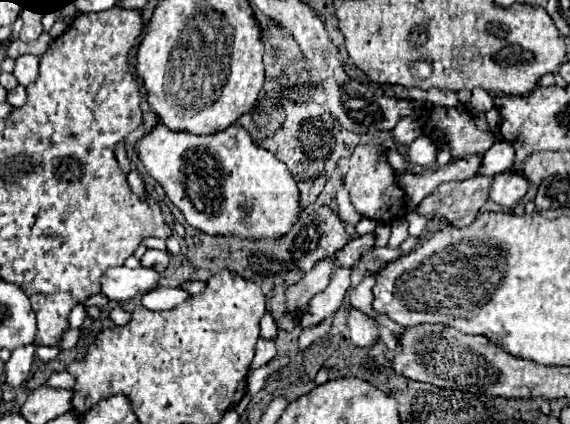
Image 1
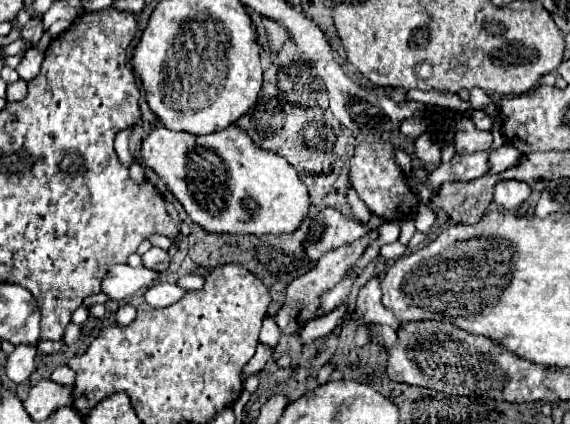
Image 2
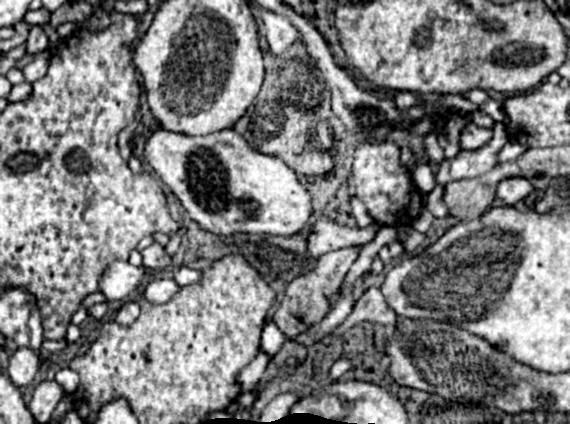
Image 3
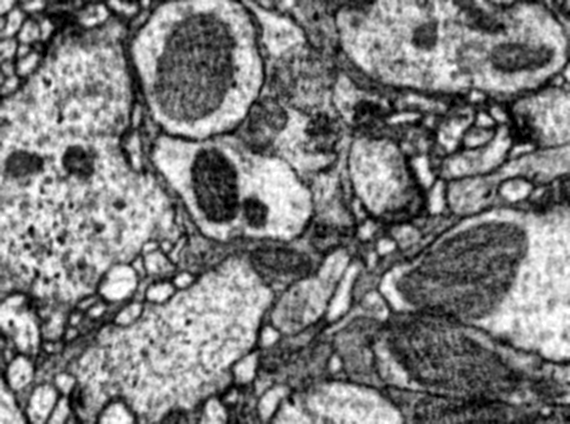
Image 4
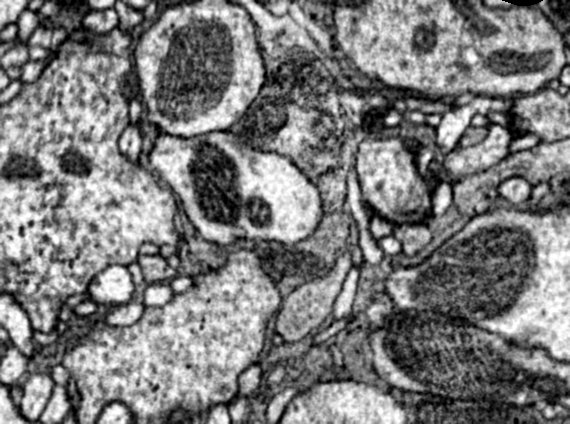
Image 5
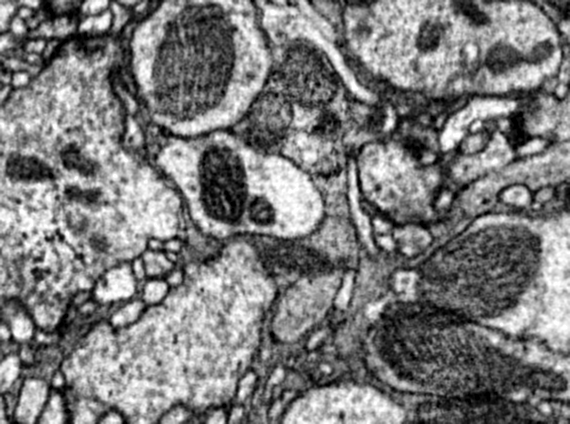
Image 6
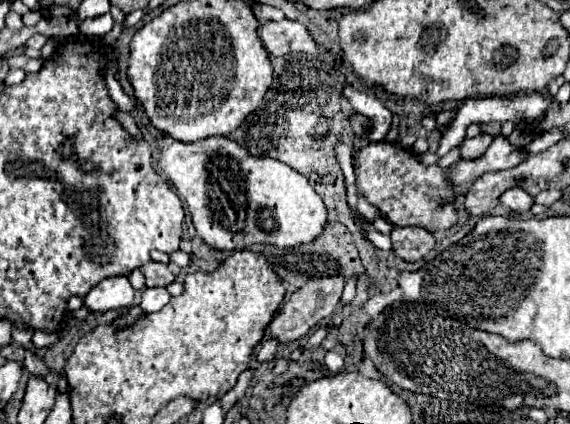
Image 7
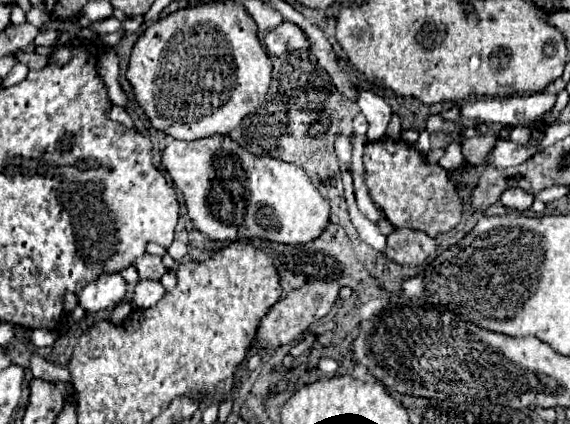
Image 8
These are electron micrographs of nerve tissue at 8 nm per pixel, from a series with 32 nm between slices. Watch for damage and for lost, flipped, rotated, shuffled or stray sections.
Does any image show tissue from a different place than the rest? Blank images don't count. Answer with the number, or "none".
none

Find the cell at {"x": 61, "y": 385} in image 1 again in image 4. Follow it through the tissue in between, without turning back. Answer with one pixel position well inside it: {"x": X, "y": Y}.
{"x": 65, "y": 383}

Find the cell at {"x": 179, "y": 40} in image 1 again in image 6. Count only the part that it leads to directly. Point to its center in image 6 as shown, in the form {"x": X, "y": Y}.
{"x": 197, "y": 55}

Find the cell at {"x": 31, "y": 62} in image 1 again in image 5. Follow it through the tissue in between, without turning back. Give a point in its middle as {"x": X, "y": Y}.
{"x": 31, "y": 72}

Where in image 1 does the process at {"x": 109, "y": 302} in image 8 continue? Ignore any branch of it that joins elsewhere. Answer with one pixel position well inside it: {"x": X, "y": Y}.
{"x": 119, "y": 284}

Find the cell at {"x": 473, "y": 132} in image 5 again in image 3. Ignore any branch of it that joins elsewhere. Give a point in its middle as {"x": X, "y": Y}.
{"x": 472, "y": 139}

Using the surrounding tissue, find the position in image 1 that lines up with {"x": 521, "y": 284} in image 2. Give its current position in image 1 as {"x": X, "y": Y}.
{"x": 518, "y": 283}

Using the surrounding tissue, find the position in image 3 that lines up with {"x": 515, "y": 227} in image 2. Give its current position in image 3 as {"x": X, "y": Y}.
{"x": 516, "y": 222}

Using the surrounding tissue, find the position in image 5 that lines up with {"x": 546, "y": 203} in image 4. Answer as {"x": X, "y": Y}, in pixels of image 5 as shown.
{"x": 546, "y": 204}

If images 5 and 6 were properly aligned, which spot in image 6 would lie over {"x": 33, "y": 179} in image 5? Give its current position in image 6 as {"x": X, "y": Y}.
{"x": 37, "y": 177}

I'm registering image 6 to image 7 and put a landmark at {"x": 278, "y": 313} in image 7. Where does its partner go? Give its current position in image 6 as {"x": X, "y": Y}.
{"x": 273, "y": 312}

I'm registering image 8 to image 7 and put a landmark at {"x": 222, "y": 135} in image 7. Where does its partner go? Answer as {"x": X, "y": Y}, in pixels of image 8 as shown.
{"x": 222, "y": 133}

